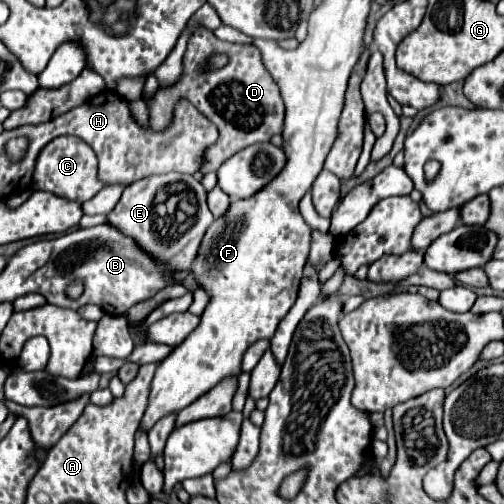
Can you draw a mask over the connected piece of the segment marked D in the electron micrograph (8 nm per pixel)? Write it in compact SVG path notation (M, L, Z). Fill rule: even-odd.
M195 31L183 57L183 75L179 81L171 87L159 87L149 99L145 99L149 109L149 125L157 131L167 127L173 115L173 105L181 97L187 97L219 129L219 143L207 151L207 167L203 167L203 173L217 171L217 167L221 167L223 161L233 157L237 151L255 143L267 143L273 135L283 133L285 103L279 95L277 83L261 63L259 49L253 45L225 43L211 31ZM219 53L227 55L227 65L209 71L207 59Z

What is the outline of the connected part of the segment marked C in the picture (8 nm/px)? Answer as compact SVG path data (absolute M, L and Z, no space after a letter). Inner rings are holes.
M63 135L59 139L53 139L47 143L37 157L37 167L35 167L35 189L49 191L57 197L65 197L69 201L83 203L91 199L95 193L99 193L103 183L97 179L97 157L95 151L79 137L73 135Z

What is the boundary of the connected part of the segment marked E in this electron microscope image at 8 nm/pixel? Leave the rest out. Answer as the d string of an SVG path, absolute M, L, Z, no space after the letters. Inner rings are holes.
M165 173L145 177L127 187L107 221L131 235L149 255L167 263L167 269L179 271L179 267L191 267L213 215L207 205L207 191L193 175Z

